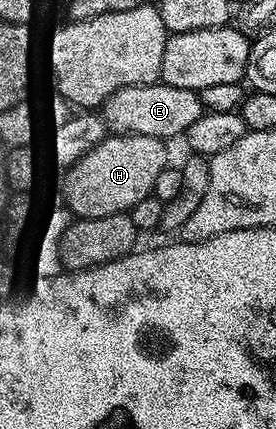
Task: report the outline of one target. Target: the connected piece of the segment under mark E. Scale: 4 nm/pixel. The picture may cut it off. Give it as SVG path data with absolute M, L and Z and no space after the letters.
M166 84L127 86L105 103L105 111L115 124L115 130L124 134L140 134L164 140L186 135L187 129L205 113L203 99L194 90Z

